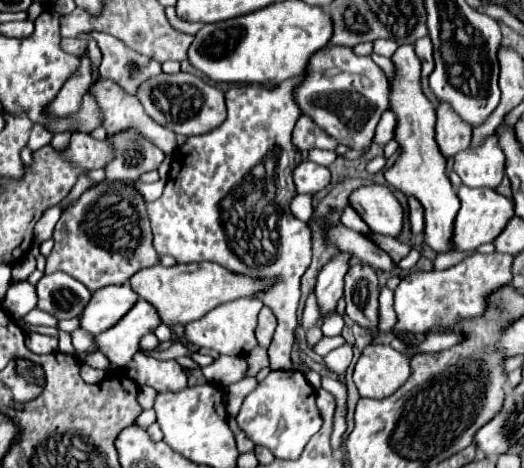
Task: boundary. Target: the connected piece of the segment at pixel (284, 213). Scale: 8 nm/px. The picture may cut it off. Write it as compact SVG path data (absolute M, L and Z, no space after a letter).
M303 74L299 78L291 78L287 82L281 82L273 88L265 88L265 86L259 86L259 84L241 84L241 86L233 86L225 92L225 100L227 100L227 120L217 126L213 132L205 134L205 136L189 136L185 140L183 146L179 146L175 152L173 152L173 164L171 164L171 170L169 170L169 180L165 184L165 190L161 194L161 198L157 198L155 202L147 204L147 212L149 212L149 220L151 220L151 230L153 230L153 246L159 254L169 254L173 256L177 262L183 262L183 264L191 264L191 262L203 262L203 260L211 260L211 262L217 262L217 264L223 264L225 268L237 272L237 274L249 274L249 276L255 276L255 278L279 278L279 282L263 296L257 296L261 298L261 302L265 306L269 306L277 320L279 320L279 326L275 330L275 336L273 336L273 342L269 346L269 358L271 358L271 370L287 370L291 368L291 346L293 346L293 334L295 334L295 328L299 324L297 320L297 310L299 310L299 298L301 298L301 290L299 290L299 280L301 276L305 274L305 270L309 268L311 264L311 230L309 230L309 224L307 222L301 222L297 218L293 218L291 210L289 210L289 202L293 200L293 196L297 194L295 190L295 184L293 184L293 168L297 168L297 164L301 162L301 152L293 146L291 142L291 132L293 132L293 126L297 122L297 118L301 116L301 108L299 104L295 104L295 98L293 98L293 92L295 88L301 84L303 80Z

